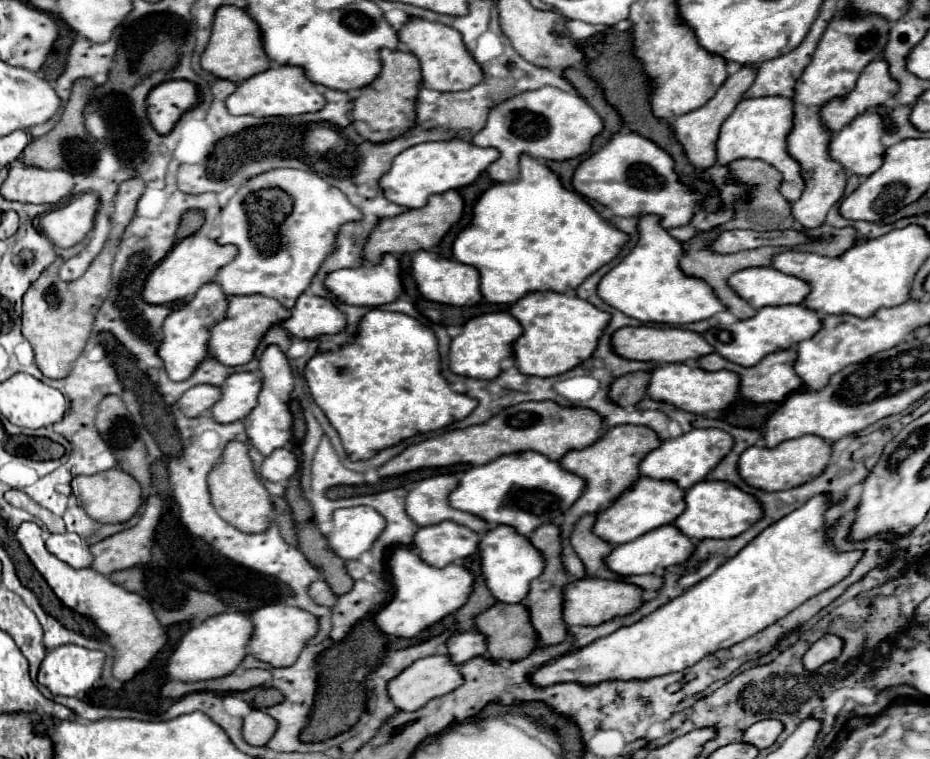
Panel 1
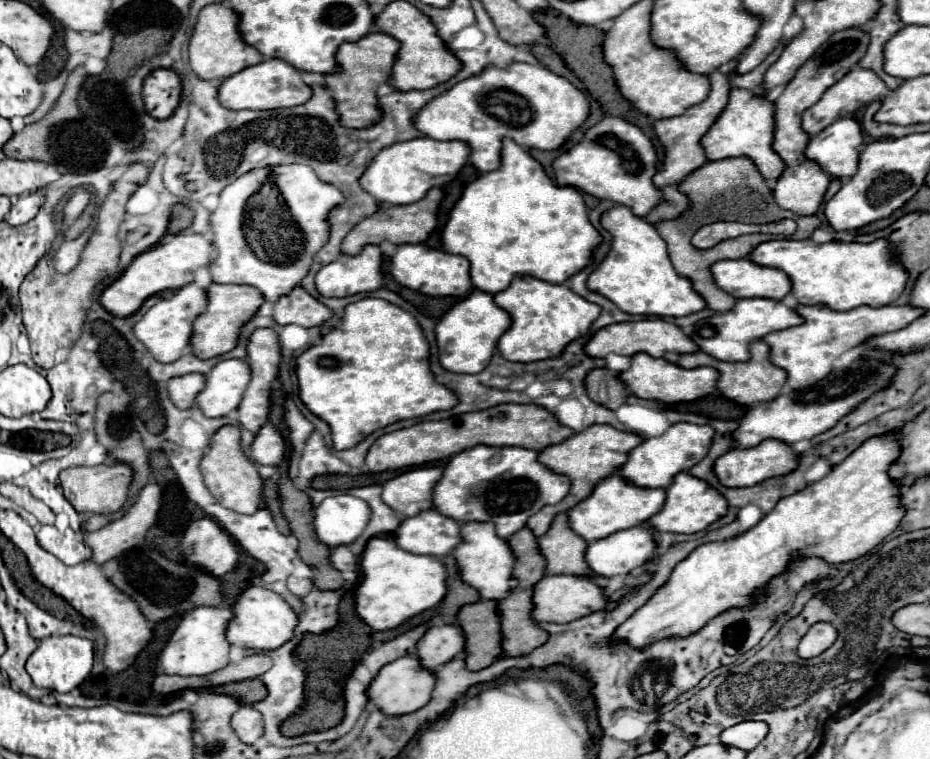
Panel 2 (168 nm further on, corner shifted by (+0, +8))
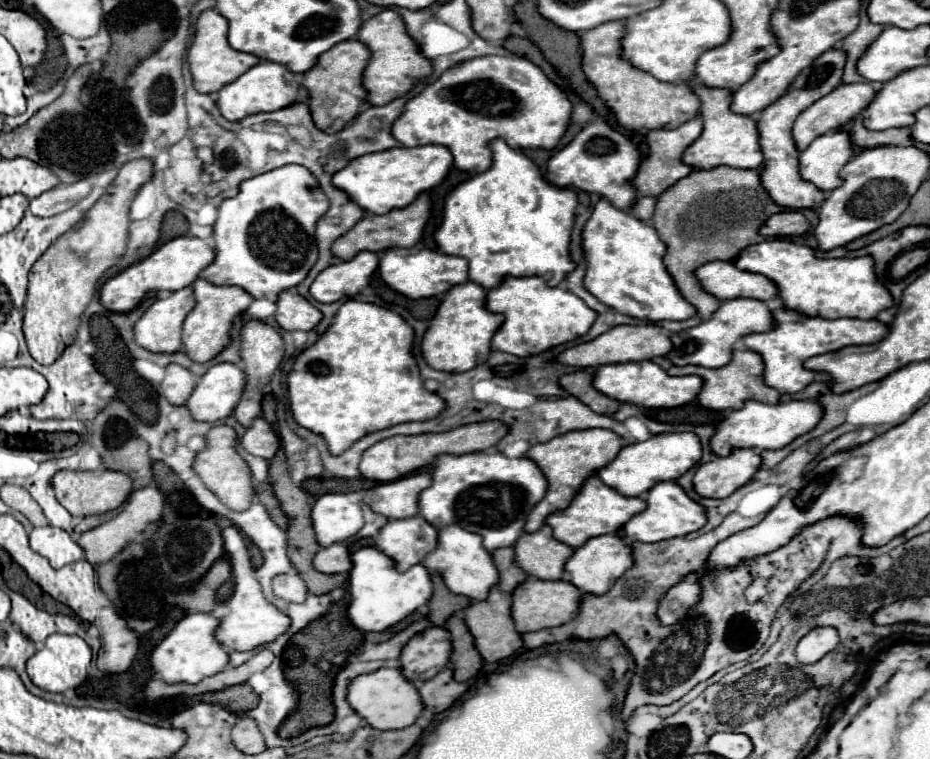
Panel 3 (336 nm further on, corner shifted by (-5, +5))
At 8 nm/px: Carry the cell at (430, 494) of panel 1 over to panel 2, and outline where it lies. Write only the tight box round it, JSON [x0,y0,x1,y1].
[383,466,443,518]

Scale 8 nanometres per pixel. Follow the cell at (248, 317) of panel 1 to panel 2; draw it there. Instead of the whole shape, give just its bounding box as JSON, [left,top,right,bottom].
[191,284,263,358]

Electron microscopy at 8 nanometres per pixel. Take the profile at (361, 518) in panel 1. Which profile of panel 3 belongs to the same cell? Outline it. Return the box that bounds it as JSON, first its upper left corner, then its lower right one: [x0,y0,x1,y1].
[312,493,364,547]

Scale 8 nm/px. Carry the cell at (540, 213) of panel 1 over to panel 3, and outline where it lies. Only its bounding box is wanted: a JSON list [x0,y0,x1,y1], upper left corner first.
[436,139,578,289]

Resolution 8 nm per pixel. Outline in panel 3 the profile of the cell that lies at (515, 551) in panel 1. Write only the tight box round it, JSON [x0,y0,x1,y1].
[420,527,498,601]

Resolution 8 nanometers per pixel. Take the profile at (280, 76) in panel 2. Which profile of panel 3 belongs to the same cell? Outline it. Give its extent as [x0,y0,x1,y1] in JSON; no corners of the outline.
[216,61,300,121]

